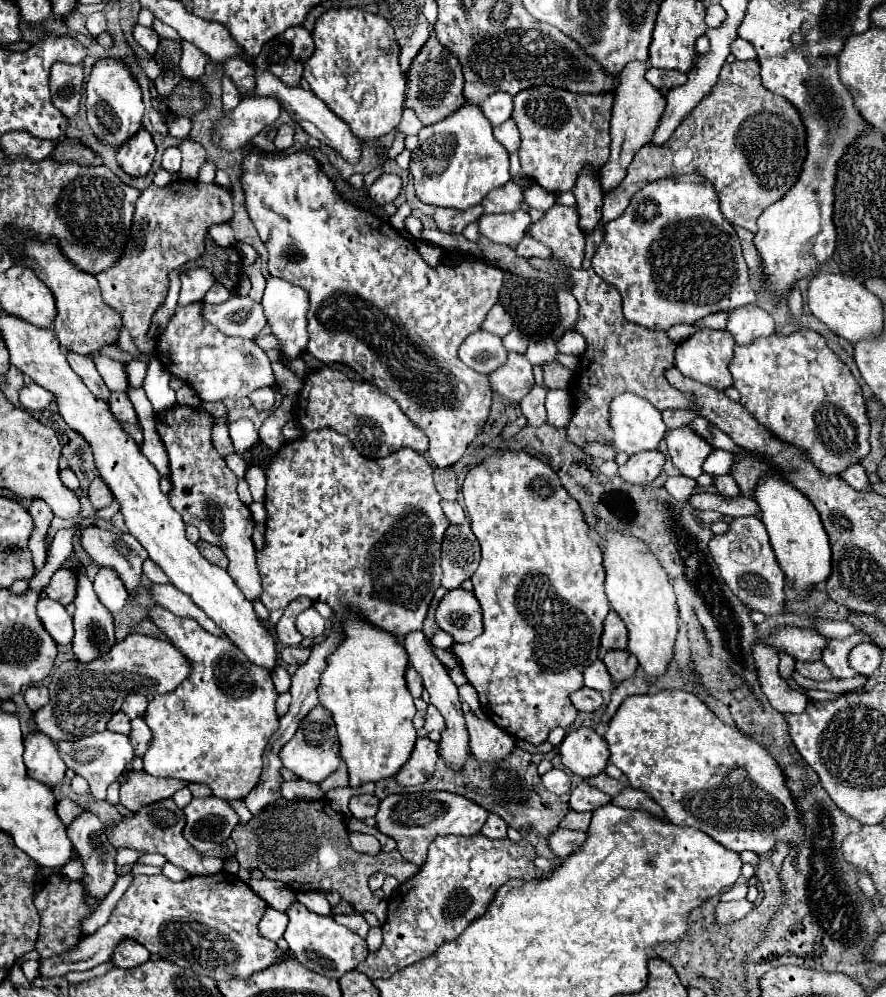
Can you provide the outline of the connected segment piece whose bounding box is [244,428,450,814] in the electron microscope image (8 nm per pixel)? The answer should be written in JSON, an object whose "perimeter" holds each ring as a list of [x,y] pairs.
{"perimeter":[[[322,428],[316,432],[306,432],[300,440],[282,446],[264,472],[268,476],[264,498],[268,512],[266,546],[256,554],[264,588],[262,604],[272,612],[286,608],[294,598],[306,596],[314,602],[328,604],[334,616],[330,618],[330,632],[326,640],[310,646],[310,658],[302,666],[298,666],[296,674],[292,676],[290,710],[284,718],[280,718],[280,728],[268,740],[268,746],[264,750],[264,770],[258,786],[244,798],[252,814],[258,814],[264,806],[280,798],[282,776],[278,770],[282,768],[282,762],[278,758],[278,752],[294,736],[300,720],[308,714],[308,710],[318,704],[320,674],[324,672],[328,656],[344,638],[342,622],[352,614],[350,608],[354,608],[354,614],[364,622],[386,630],[400,640],[408,632],[420,630],[430,600],[440,586],[440,546],[442,536],[450,526],[446,514],[440,508],[440,494],[434,488],[432,466],[424,456],[408,448],[390,454],[390,458],[366,460],[346,436],[330,428]]]}

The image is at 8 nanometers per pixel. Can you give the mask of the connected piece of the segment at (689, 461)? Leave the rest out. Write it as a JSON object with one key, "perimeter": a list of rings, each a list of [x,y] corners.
{"perimeter":[[[686,426],[670,430],[666,442],[668,442],[668,454],[672,458],[672,464],[684,476],[698,478],[702,474],[702,462],[710,454],[712,446]]]}

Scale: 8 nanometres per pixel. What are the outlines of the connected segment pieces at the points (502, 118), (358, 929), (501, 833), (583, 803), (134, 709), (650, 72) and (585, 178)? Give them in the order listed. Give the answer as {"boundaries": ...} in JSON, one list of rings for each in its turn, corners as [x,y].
{"boundaries":[[[[496,92],[492,96],[488,96],[482,104],[480,104],[484,116],[490,120],[492,126],[498,126],[502,122],[506,122],[512,114],[512,96],[510,94],[502,94]]],[[[358,912],[348,914],[348,916],[334,916],[334,920],[336,920],[338,924],[342,924],[342,926],[350,928],[352,932],[356,932],[356,934],[358,934],[358,936],[362,936],[362,938],[366,938],[366,936],[368,936],[370,926],[366,924],[364,916],[362,916],[362,914],[358,914]]],[[[492,812],[486,824],[482,826],[482,834],[488,838],[506,838],[506,830],[508,830],[508,824],[498,814],[492,814]]],[[[582,782],[580,786],[576,786],[570,796],[570,808],[576,812],[594,812],[598,806],[606,806],[610,802],[612,798],[608,794],[600,792],[588,782]]],[[[132,694],[122,702],[122,712],[128,714],[130,720],[134,720],[138,716],[144,716],[146,704],[148,704],[148,700],[146,700],[144,694]]],[[[648,68],[646,70],[646,80],[660,88],[674,88],[674,86],[682,86],[686,82],[686,74],[678,72],[678,70],[660,70],[660,68]]],[[[590,170],[580,172],[576,180],[576,208],[580,214],[580,228],[588,234],[600,222],[600,206],[602,206],[602,190],[598,176],[592,176]]]]}

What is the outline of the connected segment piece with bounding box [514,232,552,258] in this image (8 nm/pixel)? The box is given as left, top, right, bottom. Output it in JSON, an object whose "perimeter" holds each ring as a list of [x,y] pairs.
{"perimeter":[[[526,232],[526,236],[514,246],[514,252],[516,252],[518,256],[524,256],[524,258],[532,258],[532,256],[536,256],[536,258],[550,258],[550,256],[552,256],[552,252],[550,252],[544,244],[536,242],[528,232]]]}

